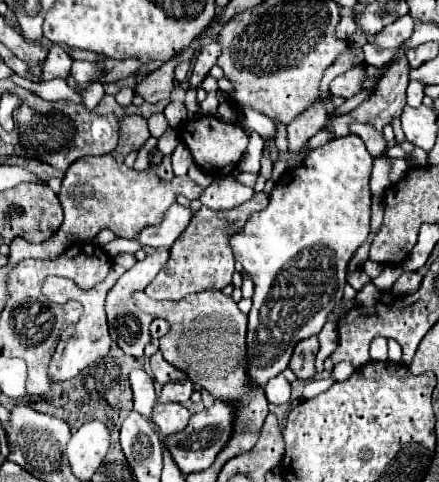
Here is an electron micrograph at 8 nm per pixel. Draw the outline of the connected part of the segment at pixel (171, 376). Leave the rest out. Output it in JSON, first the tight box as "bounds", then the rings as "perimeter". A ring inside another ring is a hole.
{"bounds":[150,352,186,384],"perimeter":[[[156,352],[156,354],[150,358],[150,370],[152,370],[152,376],[154,376],[154,380],[156,380],[158,384],[166,384],[166,382],[170,382],[170,380],[176,382],[176,380],[184,380],[184,378],[186,378],[186,374],[174,370],[174,366],[170,366],[170,364],[162,358],[160,352]]]}

